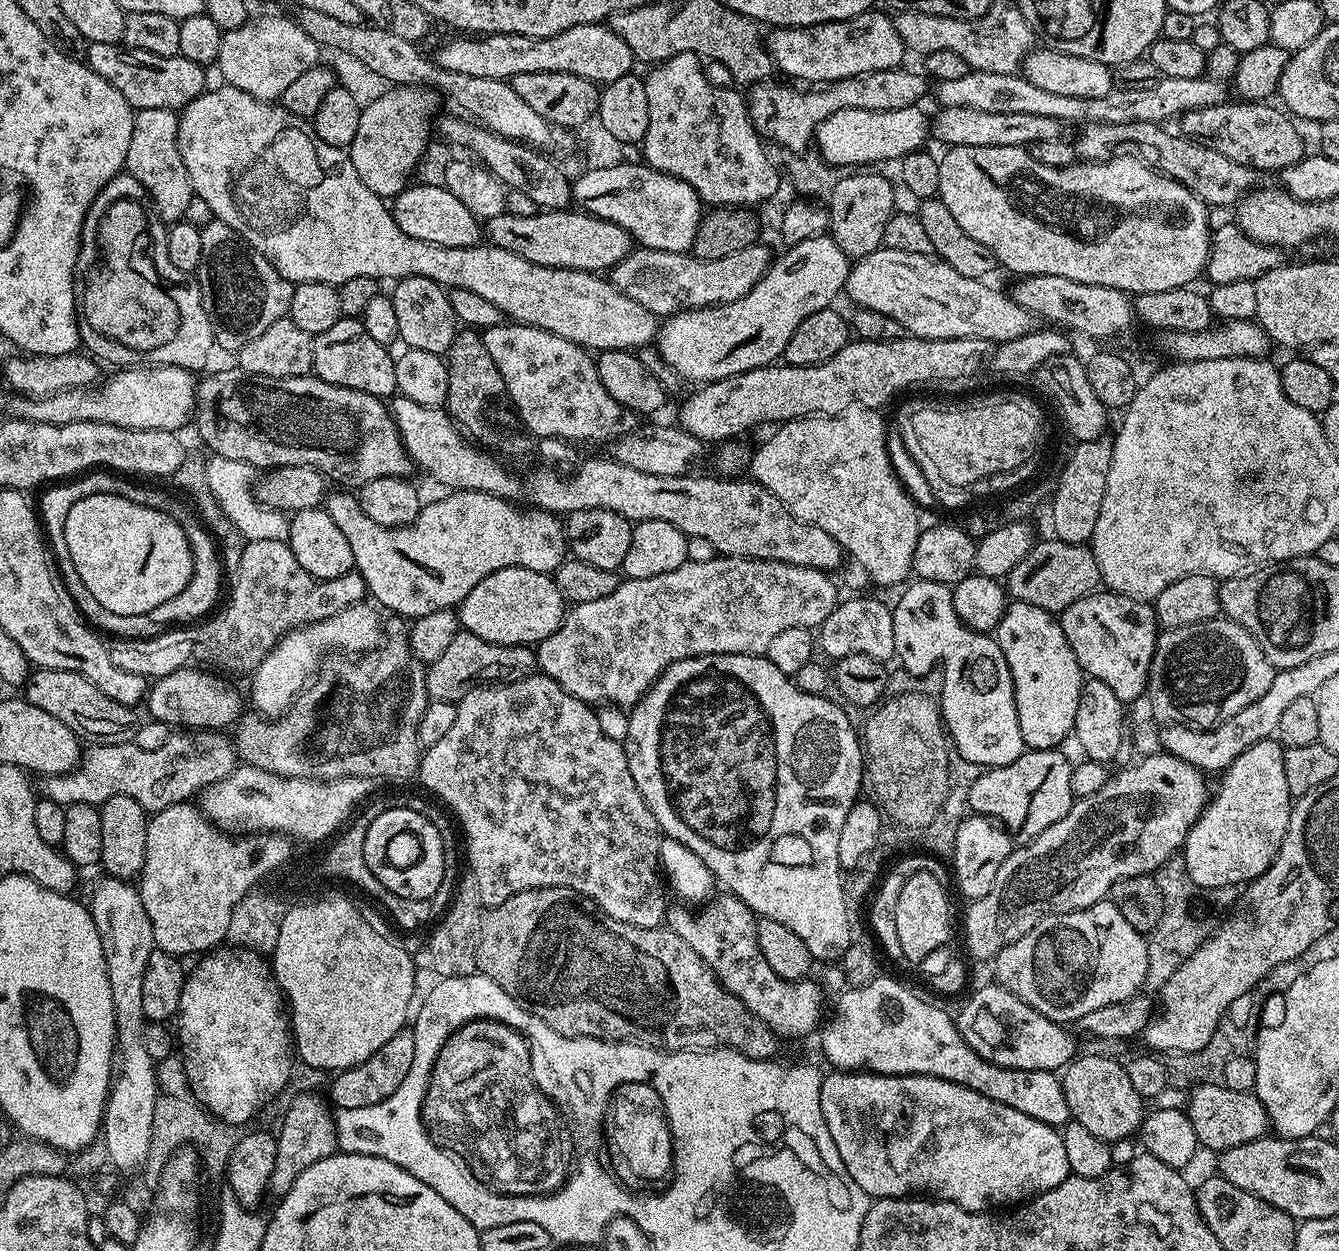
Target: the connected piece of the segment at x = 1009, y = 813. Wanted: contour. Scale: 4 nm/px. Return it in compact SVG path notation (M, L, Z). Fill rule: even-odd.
M1037 748L1035 750L1025 750L1014 762L1006 766L998 766L981 771L980 777L968 788L968 804L973 813L977 816L986 816L990 820L995 820L1013 837L1027 842L1034 839L1042 830L1054 826L1071 810L1074 803L1072 794L1072 769L1073 761L1068 761L1066 757L1056 748ZM1038 779L1038 786L1033 790L1032 783Z

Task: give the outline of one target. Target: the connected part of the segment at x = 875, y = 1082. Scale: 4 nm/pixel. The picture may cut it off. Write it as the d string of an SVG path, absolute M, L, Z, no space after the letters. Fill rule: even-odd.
M832 1070L820 1081L820 1101L822 1102L822 1118L826 1118L826 1128L830 1130L830 1138L834 1138L834 1146L838 1146L838 1154L854 1182L862 1186L862 1190L870 1198L904 1198L909 1194L919 1194L924 1198L945 1200L951 1204L962 1206L971 1212L1000 1210L1005 1206L1019 1206L1044 1192L1054 1190L1067 1176L1066 1146L1062 1146L1060 1132L1053 1125L1043 1124L1002 1102L994 1102L974 1090L937 1076L881 1076L878 1072L846 1072Z

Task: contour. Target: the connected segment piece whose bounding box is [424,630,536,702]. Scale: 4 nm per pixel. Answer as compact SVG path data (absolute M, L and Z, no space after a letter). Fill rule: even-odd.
M461 630L456 633L454 642L450 642L450 647L442 653L442 658L427 665L424 681L428 687L428 696L432 700L458 702L472 688L479 688L481 685L495 686L501 682L517 679L521 674L531 673L535 664L536 654L531 647L507 648L501 644L486 644L482 638Z

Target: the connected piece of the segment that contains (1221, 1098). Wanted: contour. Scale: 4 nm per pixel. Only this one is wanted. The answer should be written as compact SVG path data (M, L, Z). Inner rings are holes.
M1223 1082L1197 1083L1188 1092L1186 1113L1190 1122L1193 1123L1199 1147L1204 1150L1209 1148L1213 1154L1225 1152L1234 1146L1242 1146L1246 1142L1259 1140L1270 1128L1264 1104L1256 1097L1255 1091L1239 1092Z

